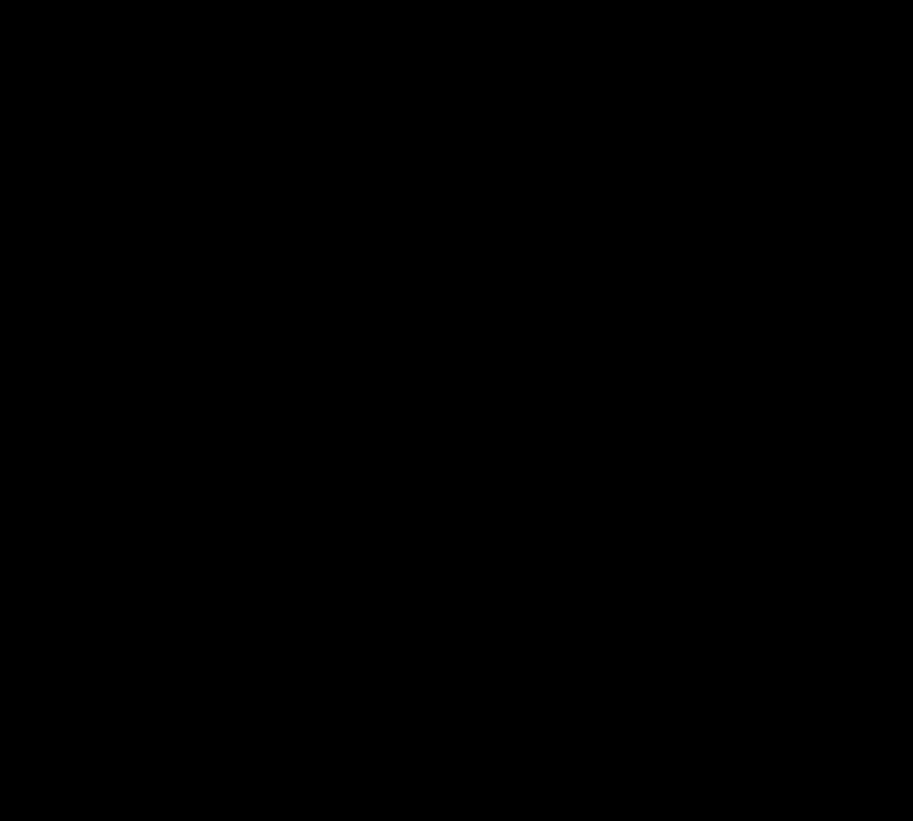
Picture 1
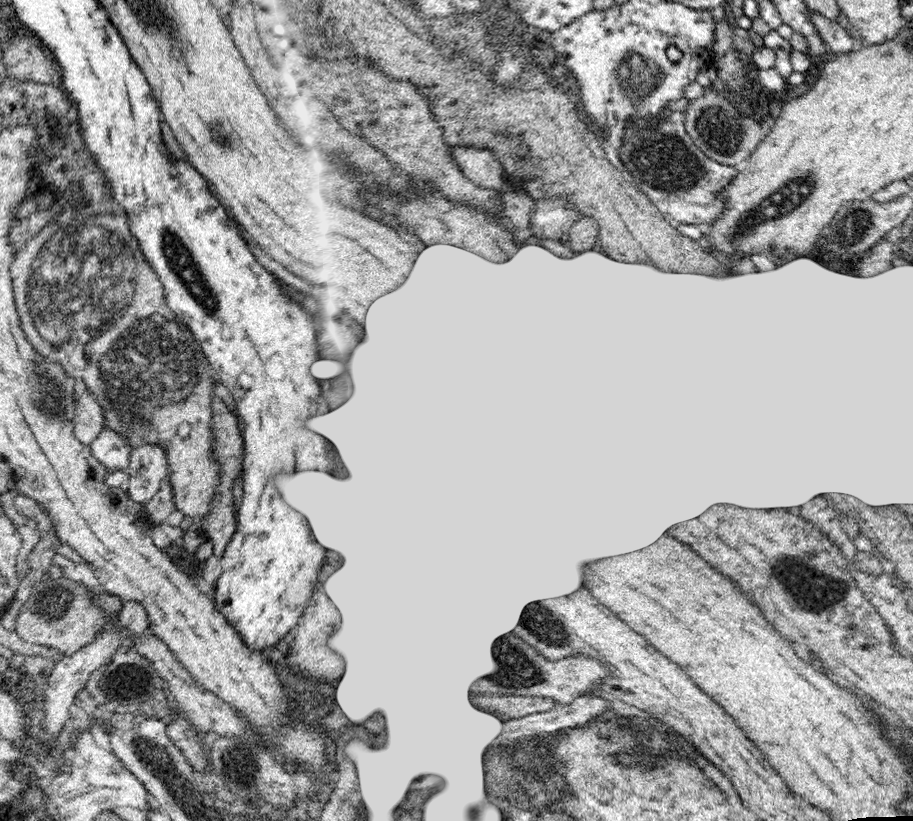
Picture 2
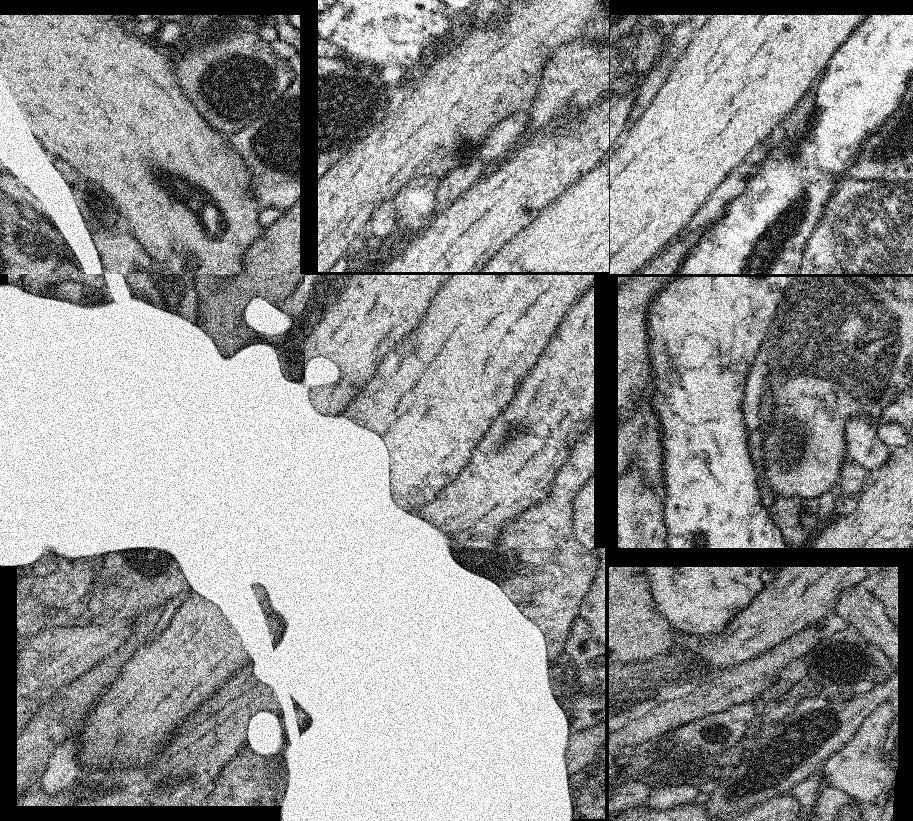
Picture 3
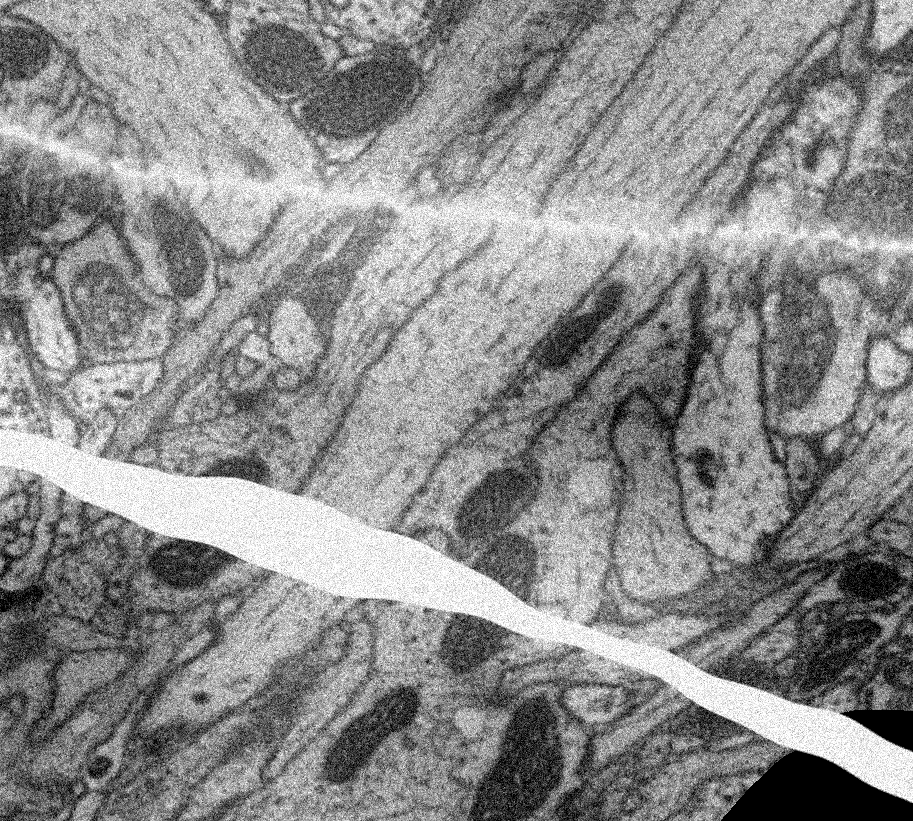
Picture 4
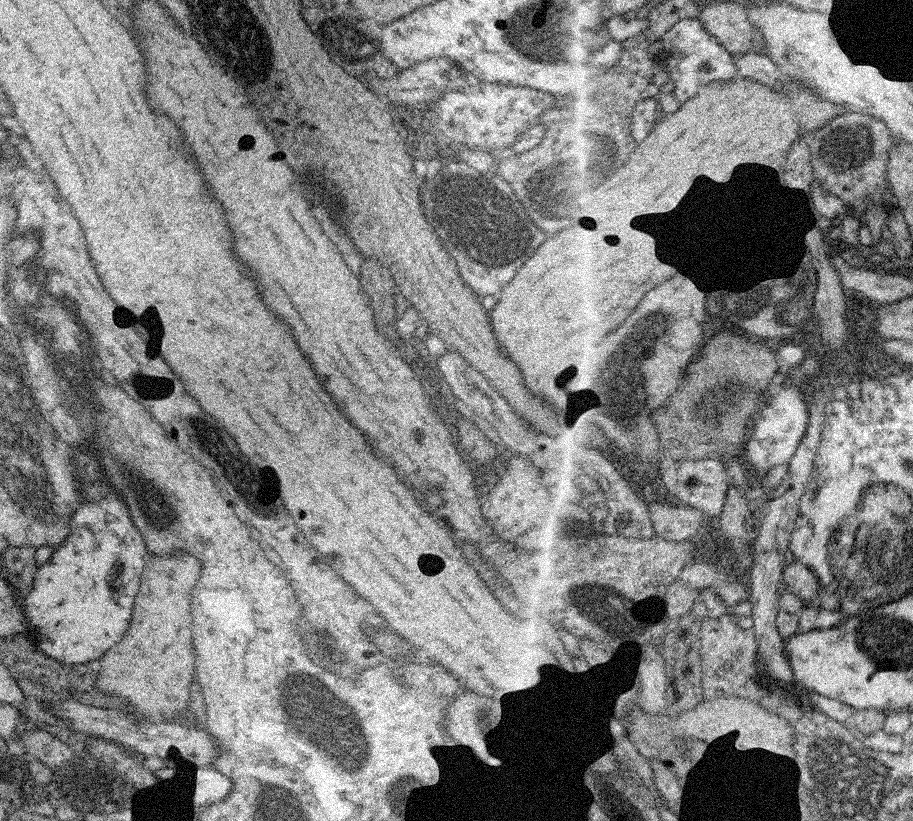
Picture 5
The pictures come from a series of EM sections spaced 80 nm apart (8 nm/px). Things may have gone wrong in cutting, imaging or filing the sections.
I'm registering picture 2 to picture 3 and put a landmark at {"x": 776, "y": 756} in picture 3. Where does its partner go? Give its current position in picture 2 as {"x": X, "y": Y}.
{"x": 177, "y": 781}

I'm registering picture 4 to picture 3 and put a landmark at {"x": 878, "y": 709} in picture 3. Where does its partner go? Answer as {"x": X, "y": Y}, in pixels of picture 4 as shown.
{"x": 912, "y": 619}

